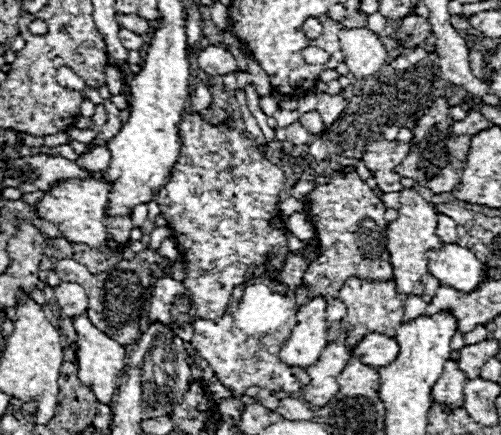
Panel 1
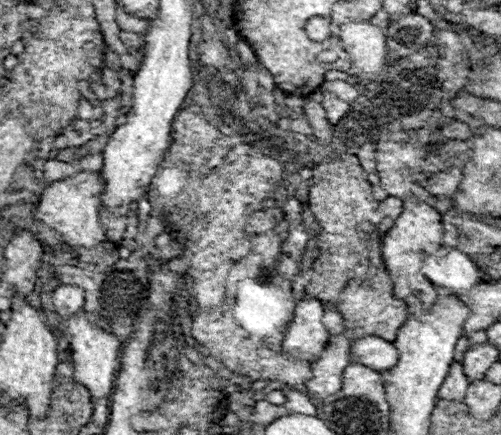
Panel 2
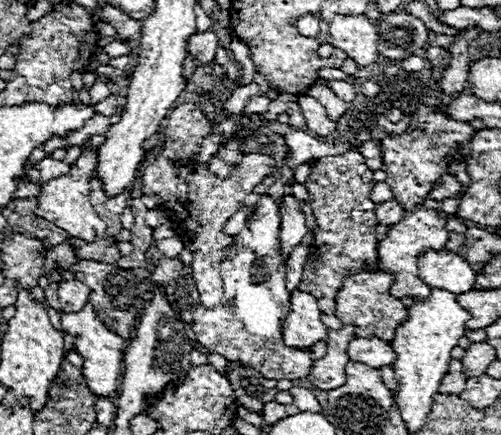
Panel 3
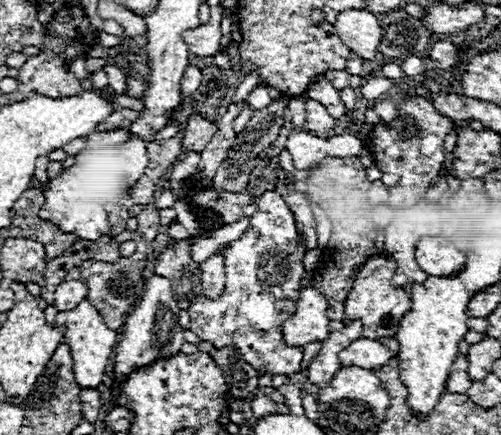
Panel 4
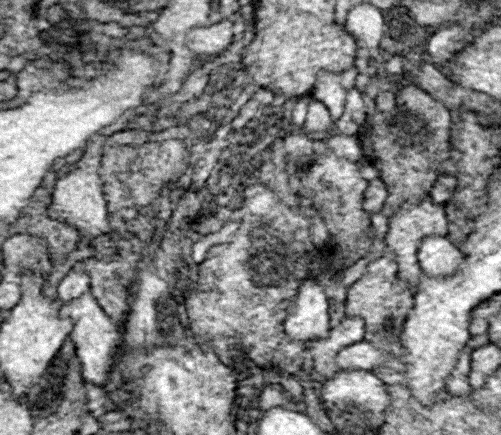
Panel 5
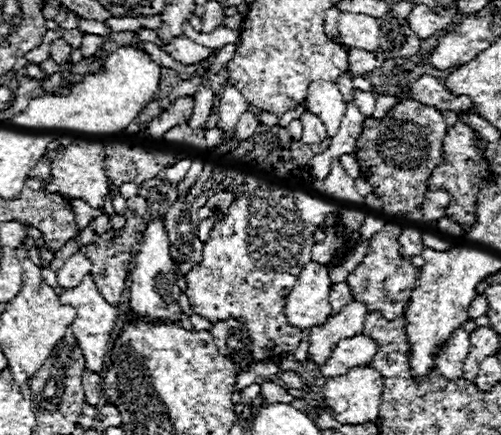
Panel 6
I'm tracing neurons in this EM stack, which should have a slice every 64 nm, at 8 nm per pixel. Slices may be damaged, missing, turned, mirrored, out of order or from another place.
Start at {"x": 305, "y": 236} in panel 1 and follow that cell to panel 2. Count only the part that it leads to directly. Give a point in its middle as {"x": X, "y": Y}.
{"x": 292, "y": 209}

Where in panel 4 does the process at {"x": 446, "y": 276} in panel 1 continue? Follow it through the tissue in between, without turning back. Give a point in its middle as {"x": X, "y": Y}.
{"x": 438, "y": 257}

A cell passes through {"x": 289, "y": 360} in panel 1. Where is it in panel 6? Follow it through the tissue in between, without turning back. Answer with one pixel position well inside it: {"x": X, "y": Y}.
{"x": 308, "y": 306}

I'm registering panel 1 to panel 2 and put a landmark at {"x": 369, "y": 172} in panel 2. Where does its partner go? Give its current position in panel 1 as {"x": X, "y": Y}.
{"x": 364, "y": 172}

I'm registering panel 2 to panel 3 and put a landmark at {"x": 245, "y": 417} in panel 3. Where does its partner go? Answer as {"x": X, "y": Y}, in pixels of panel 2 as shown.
{"x": 238, "y": 413}

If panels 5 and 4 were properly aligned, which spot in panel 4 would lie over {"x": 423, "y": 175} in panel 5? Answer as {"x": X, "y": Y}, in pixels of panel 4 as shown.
{"x": 418, "y": 177}

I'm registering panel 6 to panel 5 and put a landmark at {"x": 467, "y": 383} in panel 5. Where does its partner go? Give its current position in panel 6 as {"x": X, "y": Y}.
{"x": 463, "y": 370}

